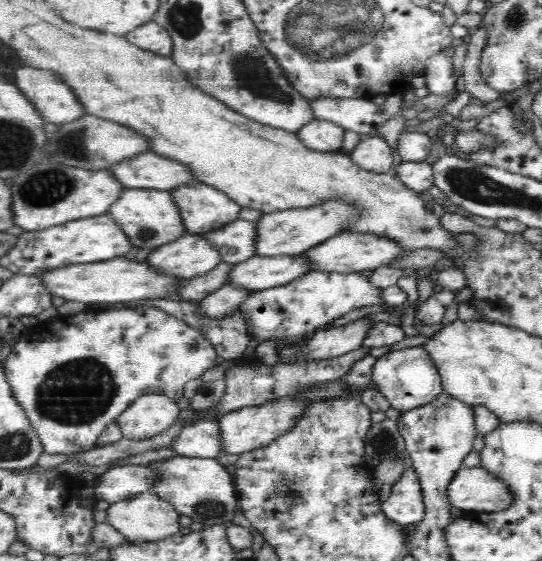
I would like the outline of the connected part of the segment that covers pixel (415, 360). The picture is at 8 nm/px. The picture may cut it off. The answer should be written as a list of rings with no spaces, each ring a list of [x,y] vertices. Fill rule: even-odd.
[[[425,345],[390,350],[388,354],[376,359],[372,369],[372,381],[379,385],[380,391],[389,398],[391,407],[405,412],[431,403],[444,394],[444,382],[439,368]]]

